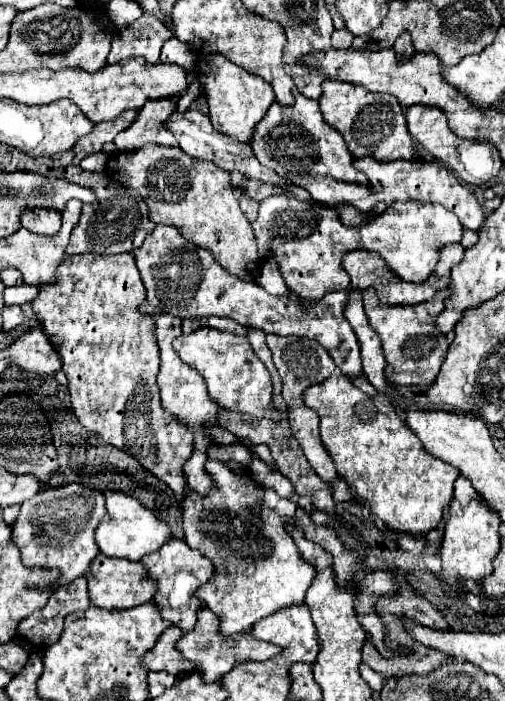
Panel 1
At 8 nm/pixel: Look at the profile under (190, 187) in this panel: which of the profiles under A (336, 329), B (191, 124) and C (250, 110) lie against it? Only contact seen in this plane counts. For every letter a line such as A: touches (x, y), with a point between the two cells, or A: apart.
A: touches (205, 249)
B: touches (202, 159)
C: apart

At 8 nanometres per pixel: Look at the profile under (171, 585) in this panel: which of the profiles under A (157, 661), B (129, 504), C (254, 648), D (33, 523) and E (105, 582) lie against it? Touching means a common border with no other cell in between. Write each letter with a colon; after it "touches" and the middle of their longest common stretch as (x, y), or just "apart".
A: touches (178, 627)
B: touches (155, 550)
C: touches (196, 620)
D: apart
E: touches (151, 577)

